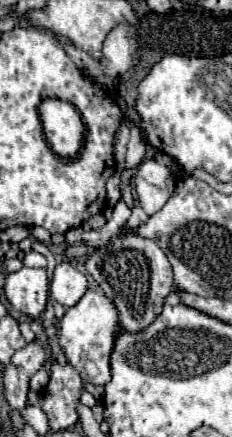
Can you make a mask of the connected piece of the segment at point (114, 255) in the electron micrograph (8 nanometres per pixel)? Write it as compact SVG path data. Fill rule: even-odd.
M134 206L130 218L126 220L126 226L132 230L126 236L114 236L108 244L96 248L86 258L86 270L96 280L96 284L102 288L102 292L114 302L120 322L126 330L142 330L160 314L164 306L164 296L168 296L174 290L172 282L172 266L164 254L164 250L156 244L152 238L138 236L138 226L142 226L148 220L148 214L142 210L142 206Z

